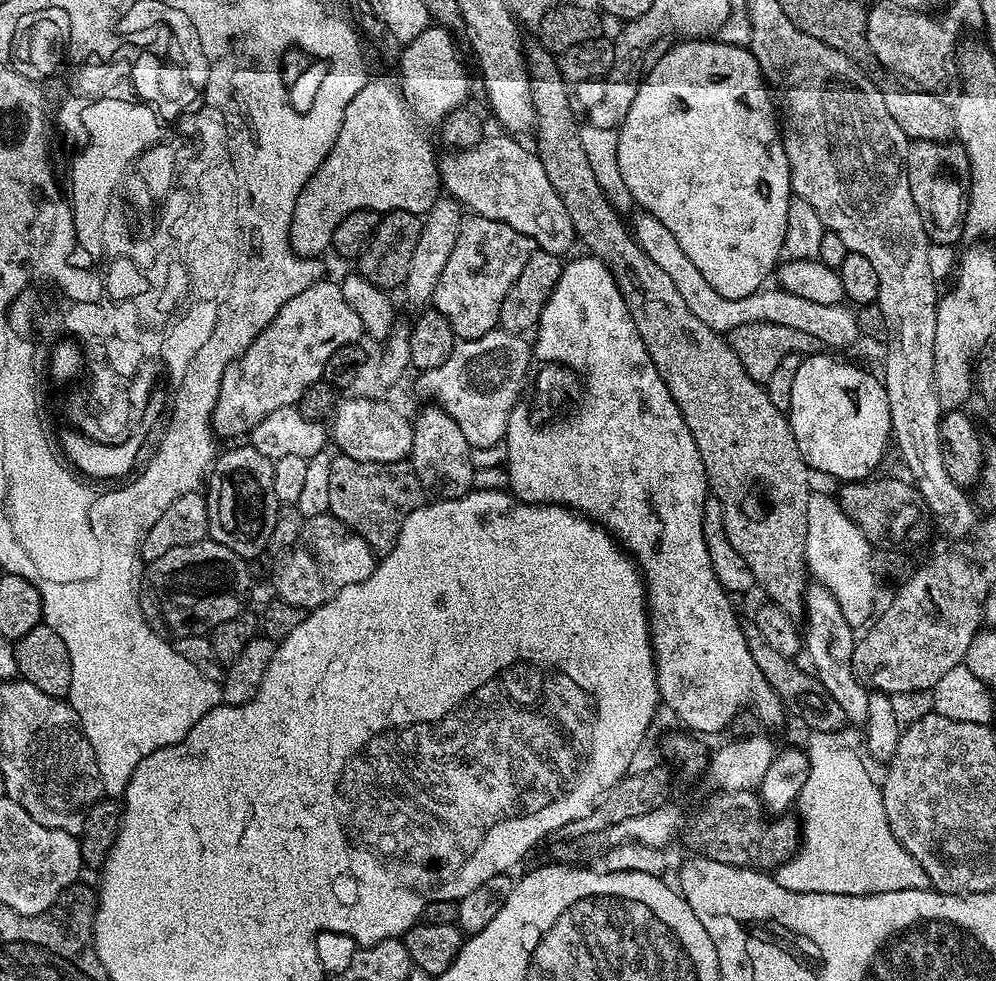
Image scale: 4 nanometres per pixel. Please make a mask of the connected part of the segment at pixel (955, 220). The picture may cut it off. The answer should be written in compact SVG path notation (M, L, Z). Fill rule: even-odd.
M946 140L911 141L908 146L908 181L910 194L914 194L914 206L918 206L929 241L933 245L961 243L970 183L968 155L963 144Z

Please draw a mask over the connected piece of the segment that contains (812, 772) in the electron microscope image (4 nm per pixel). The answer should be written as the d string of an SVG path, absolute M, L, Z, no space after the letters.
M821 732L809 737L808 773L794 805L802 821L800 843L792 857L775 869L778 886L802 894L851 896L928 888L926 870L894 838L886 822L882 788L872 781L864 765L865 757L860 757L840 732Z

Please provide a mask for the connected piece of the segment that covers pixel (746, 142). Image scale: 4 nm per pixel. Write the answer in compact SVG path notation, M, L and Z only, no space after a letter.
M688 38L683 42L673 43L672 49L661 58L658 63L647 69L648 77L635 89L634 100L626 118L618 129L618 168L621 170L622 182L630 190L633 201L641 204L647 215L658 218L670 234L678 242L682 254L694 262L698 274L722 294L722 298L746 298L750 294L759 292L765 287L768 275L777 271L784 251L786 238L786 210L794 198L792 183L790 182L790 166L786 158L782 128L778 123L778 112L774 107L774 96L770 91L764 75L751 51L748 48L739 48L733 44L721 44L716 38Z

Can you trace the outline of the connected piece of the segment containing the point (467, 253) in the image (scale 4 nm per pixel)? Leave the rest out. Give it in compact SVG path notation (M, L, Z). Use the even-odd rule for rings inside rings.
M469 215L464 221L462 230L458 234L458 242L454 242L454 251L442 270L442 278L438 278L438 286L434 290L431 303L435 311L440 312L450 322L457 341L477 340L488 332L497 331L502 310L502 298L510 294L510 286L518 282L518 274L522 274L522 266L537 251L536 243L526 234L518 234L510 226L502 222L494 222L485 216Z

